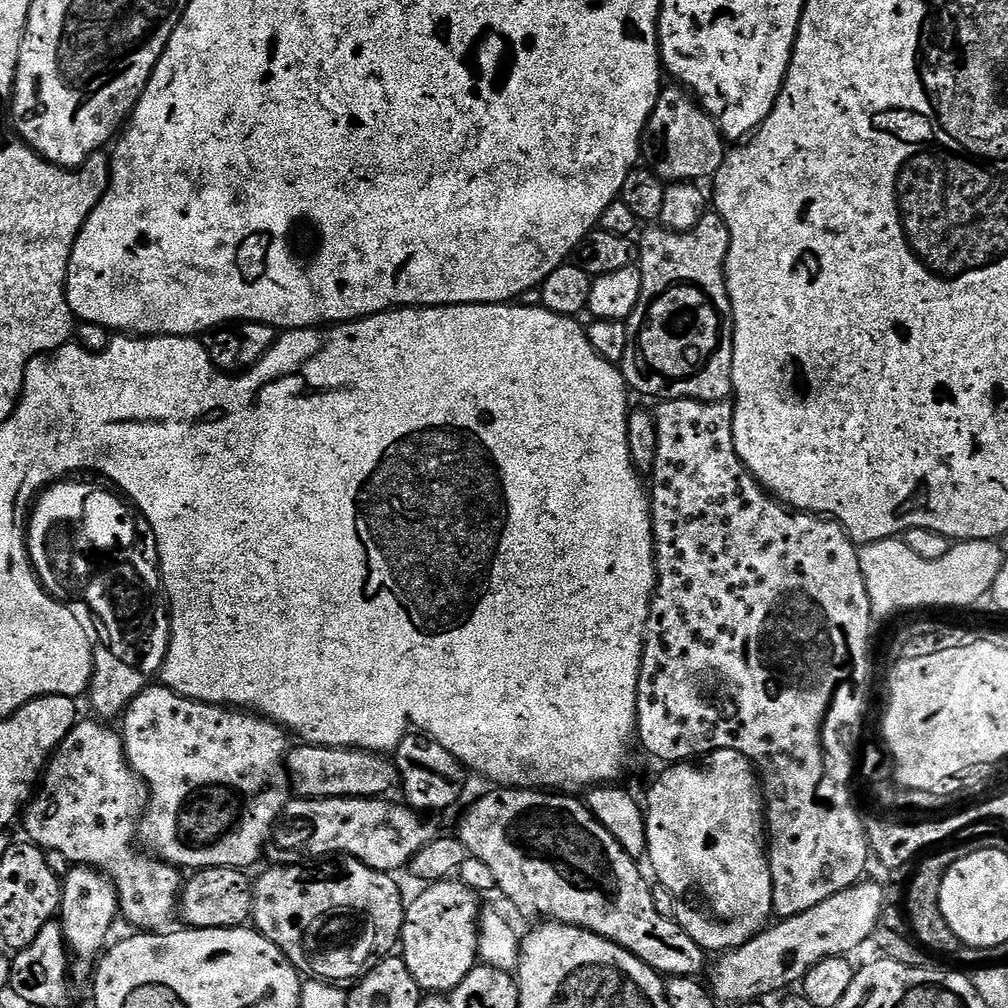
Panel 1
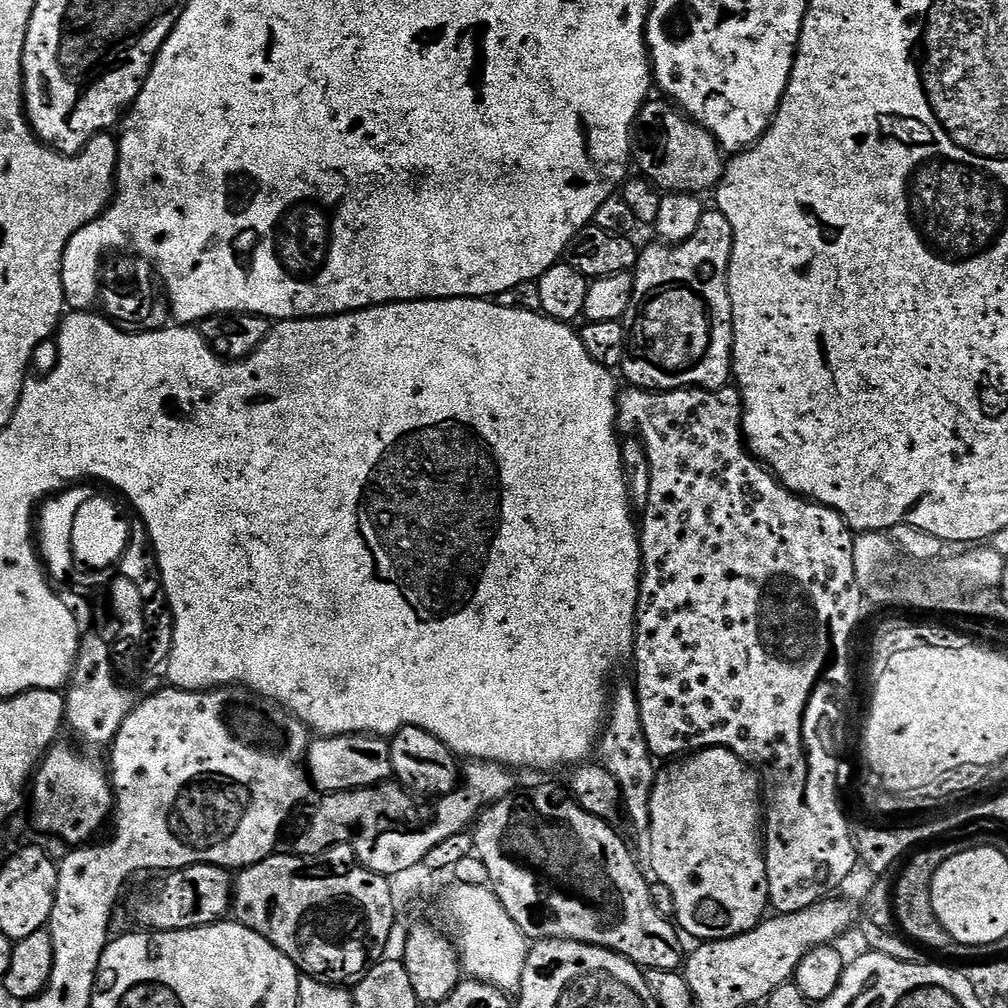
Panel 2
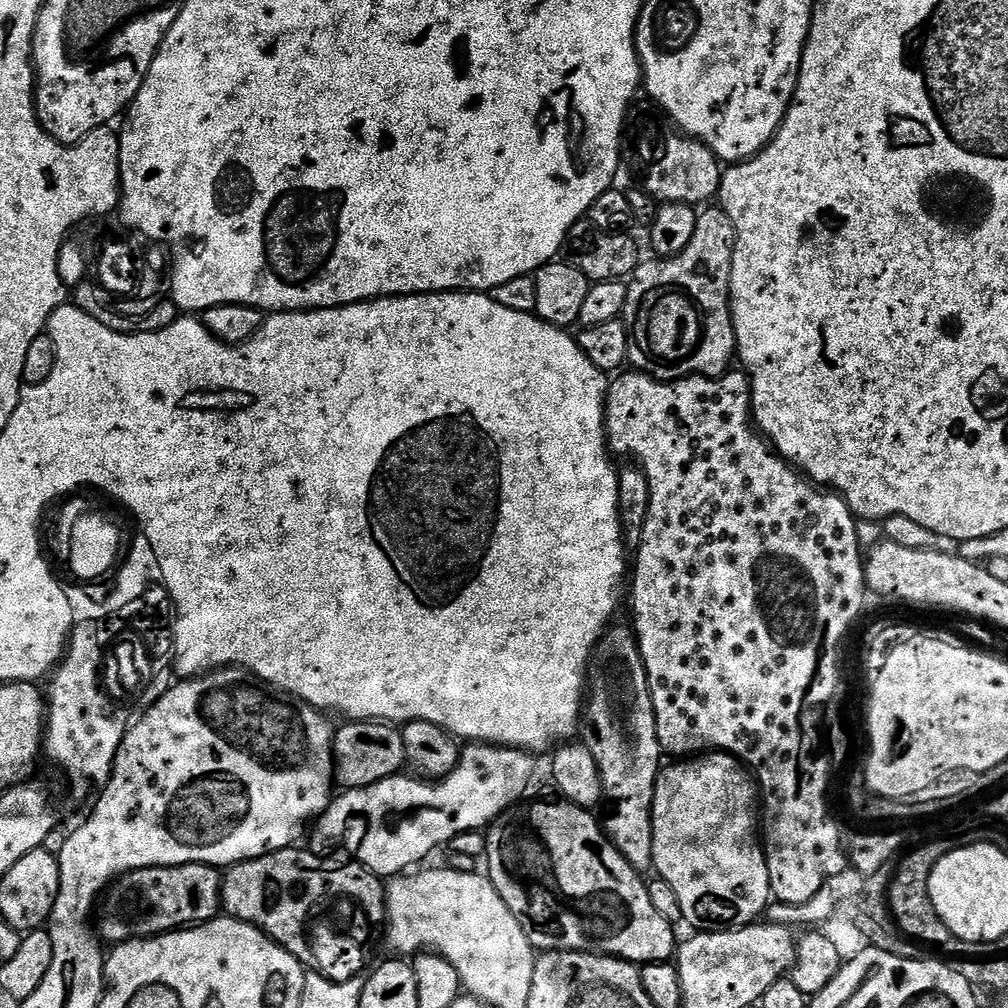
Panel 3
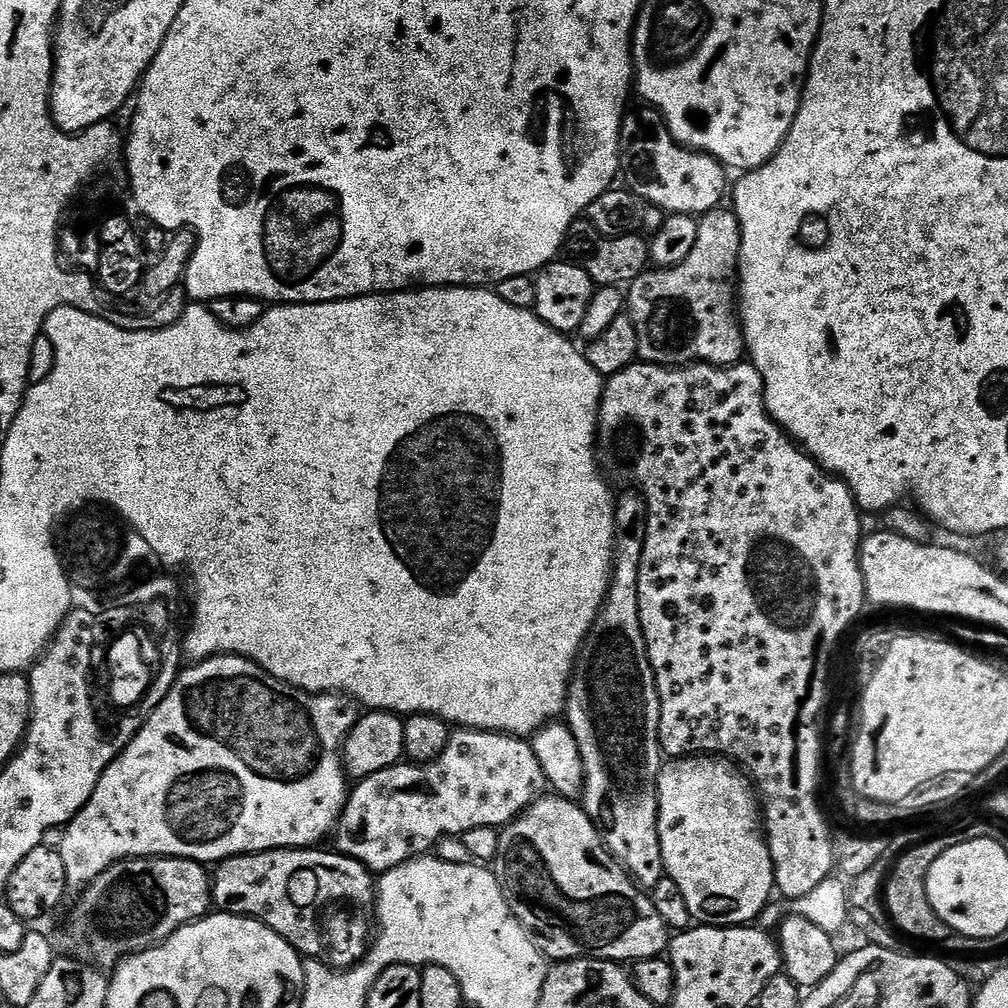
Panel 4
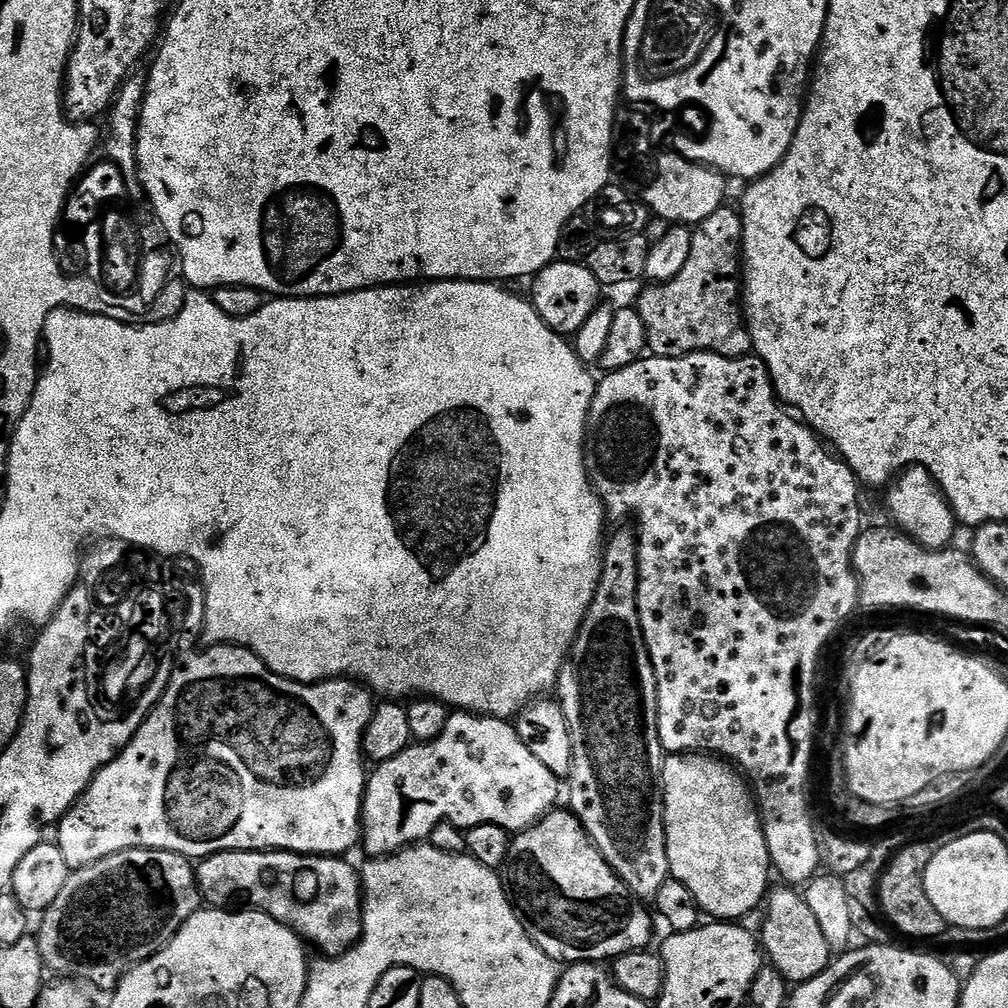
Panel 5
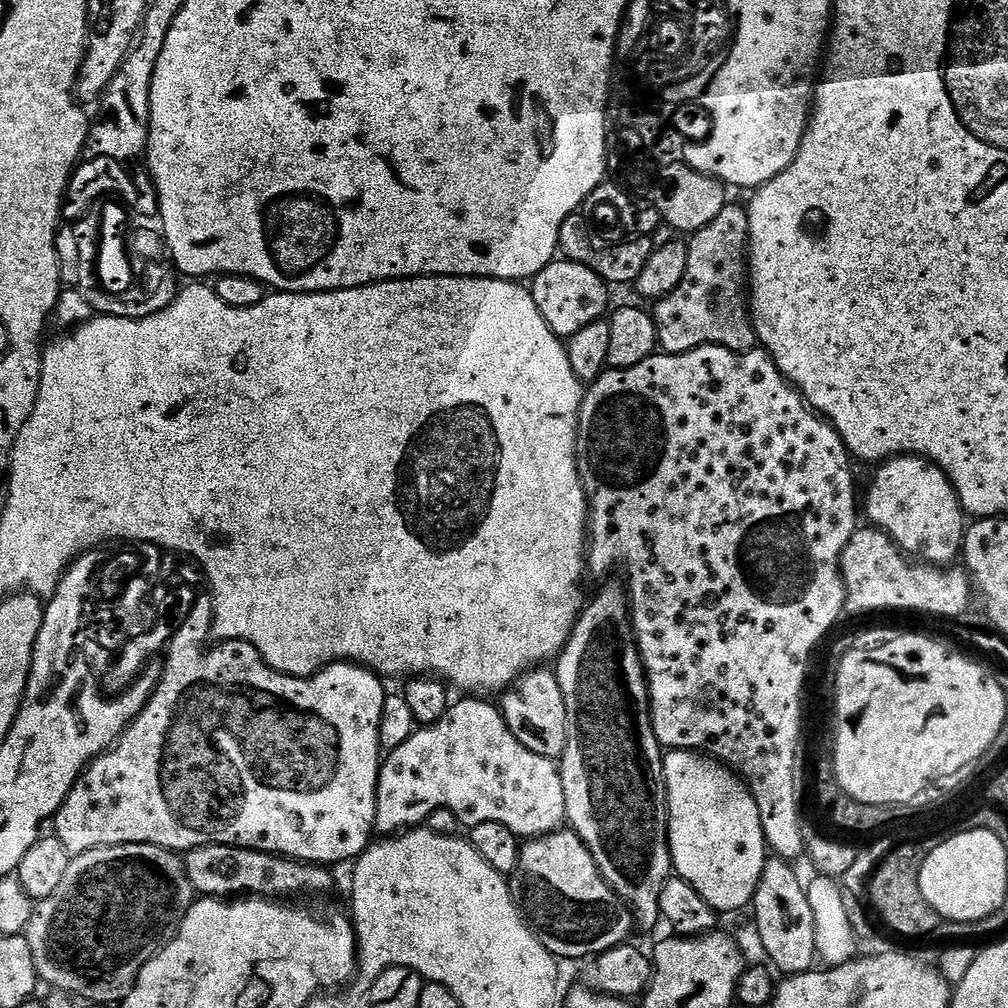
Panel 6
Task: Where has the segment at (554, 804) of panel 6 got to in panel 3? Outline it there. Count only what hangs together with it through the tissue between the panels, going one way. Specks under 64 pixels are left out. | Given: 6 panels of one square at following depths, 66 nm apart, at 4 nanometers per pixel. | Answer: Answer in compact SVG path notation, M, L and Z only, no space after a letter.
M469 743L468 748L459 753L458 766L447 774L441 775L435 782L429 782L415 775L397 774L387 776L365 788L349 788L335 797L334 806L324 812L322 819L315 825L311 847L317 853L327 853L327 848L335 840L340 840L352 828L352 816L364 820L364 833L356 844L359 863L369 868L375 876L395 878L415 869L419 860L424 860L435 848L451 845L458 834L478 832L496 823L501 814L507 812L517 802L525 799L524 791L532 780L533 757L527 751L518 748L501 748L491 744Z

